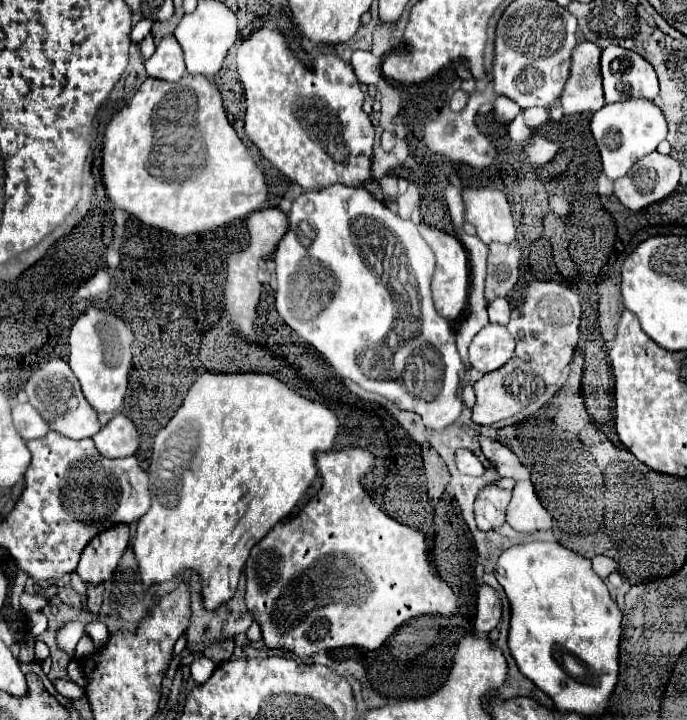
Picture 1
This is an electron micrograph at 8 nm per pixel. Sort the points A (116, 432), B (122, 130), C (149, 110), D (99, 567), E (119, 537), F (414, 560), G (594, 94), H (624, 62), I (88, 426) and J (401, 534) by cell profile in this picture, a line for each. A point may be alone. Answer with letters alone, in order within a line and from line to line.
A
B C
D E
F J
G
H
I

